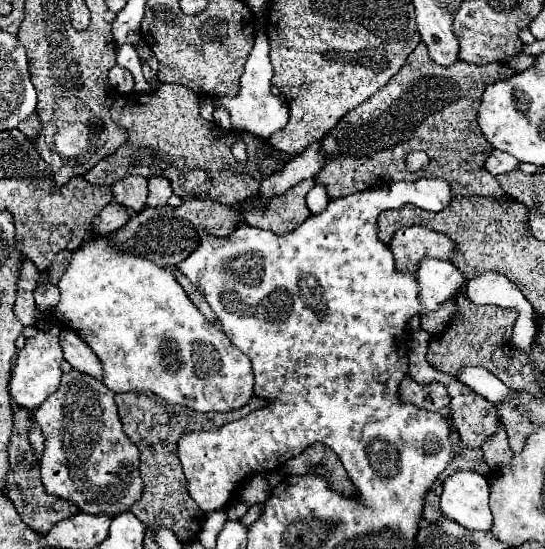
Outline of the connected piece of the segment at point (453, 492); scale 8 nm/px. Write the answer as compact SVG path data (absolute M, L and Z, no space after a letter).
M457 471L443 483L441 511L471 531L489 531L493 517L489 511L489 485L475 471Z

